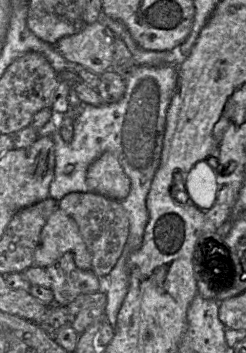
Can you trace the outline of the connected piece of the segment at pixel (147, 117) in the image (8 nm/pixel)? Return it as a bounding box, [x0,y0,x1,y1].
[38,65,177,327]

